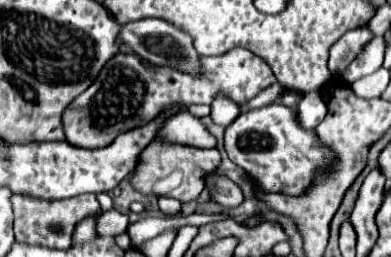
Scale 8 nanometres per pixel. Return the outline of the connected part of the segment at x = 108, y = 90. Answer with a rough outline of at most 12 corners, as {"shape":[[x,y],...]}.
{"shape":[[246,49],[198,75],[118,53],[66,107],[70,145],[98,149],[172,105],[244,105],[274,83]]}

